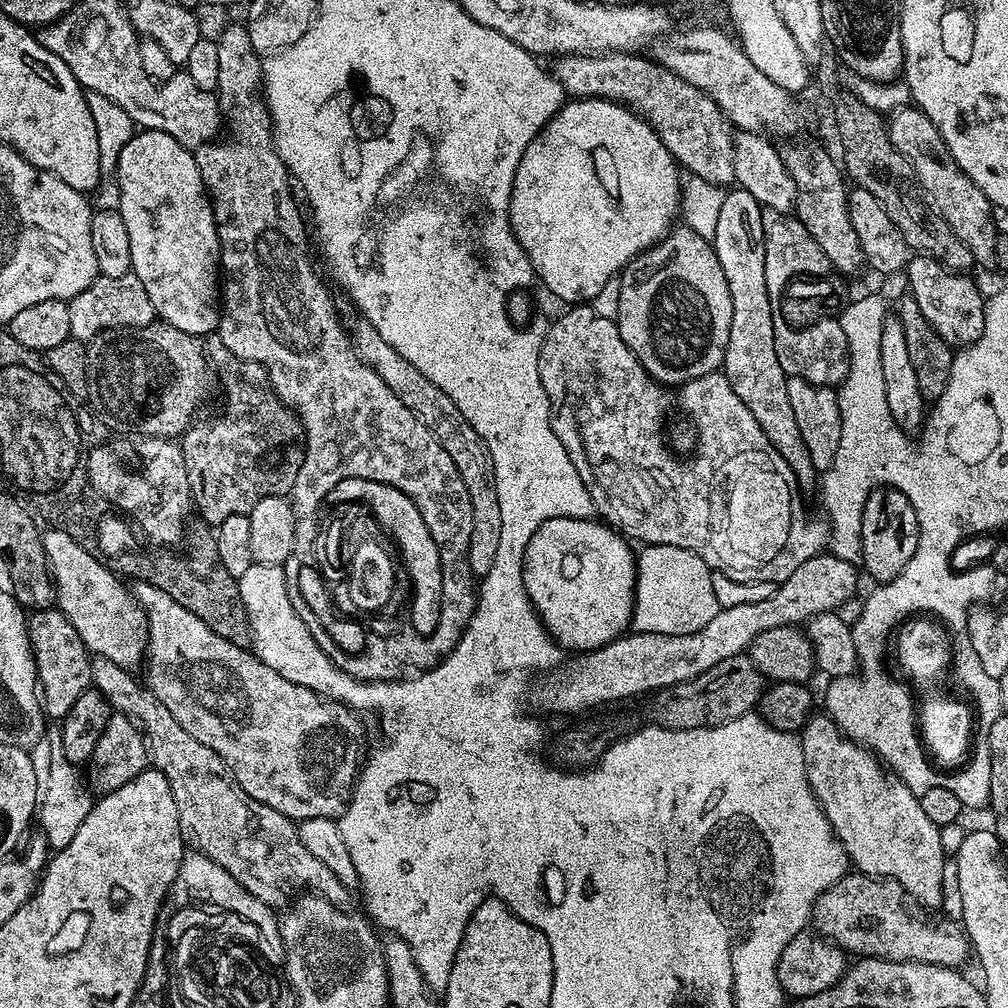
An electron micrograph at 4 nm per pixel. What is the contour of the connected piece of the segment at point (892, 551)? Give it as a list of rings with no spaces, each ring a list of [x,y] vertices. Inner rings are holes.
[[[874,488],[866,498],[862,513],[862,568],[864,566],[876,582],[898,578],[898,574],[906,570],[906,562],[914,558],[914,550],[918,550],[919,537],[918,514],[910,498],[906,498],[906,494],[902,494],[896,488]]]

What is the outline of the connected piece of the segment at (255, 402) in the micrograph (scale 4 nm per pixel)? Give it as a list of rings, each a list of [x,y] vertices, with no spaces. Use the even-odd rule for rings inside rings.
[[[219,342],[213,344],[213,348],[211,345],[211,347],[207,349],[206,355],[211,367],[214,369],[215,379],[219,381],[219,383],[220,380],[224,383],[224,413],[222,413],[221,416],[214,417],[213,420],[197,419],[182,437],[182,447],[184,457],[186,458],[186,478],[190,478],[192,503],[198,516],[200,512],[199,519],[209,526],[226,522],[226,518],[230,518],[230,514],[247,514],[251,512],[254,505],[262,502],[262,498],[270,498],[271,496],[287,497],[294,486],[294,478],[298,478],[298,470],[302,470],[302,462],[304,461],[304,427],[294,409],[283,404],[276,391],[273,390],[272,385],[268,383],[268,371],[258,362],[250,362],[246,358],[238,358],[233,352],[226,350],[224,344]]]

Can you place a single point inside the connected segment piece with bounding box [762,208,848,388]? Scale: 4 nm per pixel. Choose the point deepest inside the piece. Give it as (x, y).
(818, 353)

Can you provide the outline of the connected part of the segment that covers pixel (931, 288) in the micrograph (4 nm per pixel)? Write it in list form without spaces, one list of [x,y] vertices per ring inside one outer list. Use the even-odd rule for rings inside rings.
[[[916,254],[909,259],[906,275],[907,291],[918,302],[918,308],[922,310],[930,326],[938,330],[938,334],[950,347],[959,350],[982,338],[986,296],[980,293],[979,286],[968,277],[968,274],[949,268],[932,256]]]

